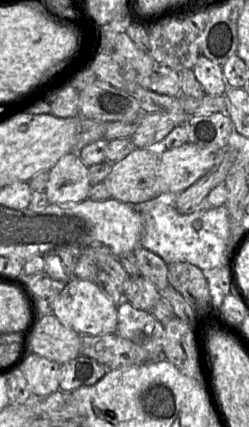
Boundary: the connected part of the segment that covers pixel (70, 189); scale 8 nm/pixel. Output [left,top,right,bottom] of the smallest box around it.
[45,152,91,204]

